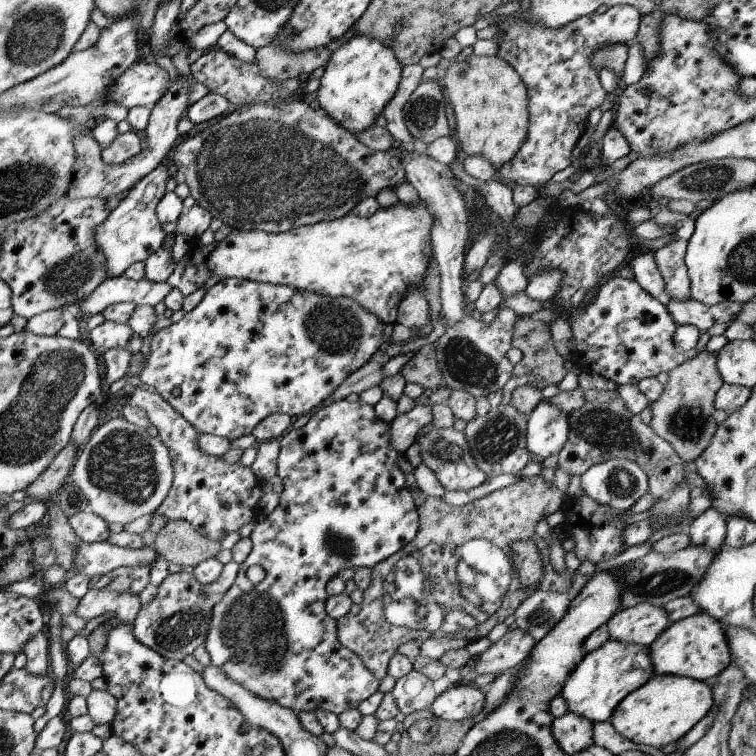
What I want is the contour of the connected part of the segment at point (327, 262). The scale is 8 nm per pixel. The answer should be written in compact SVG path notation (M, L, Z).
M419 200L416 207L398 201L389 208L379 208L368 218L354 216L349 212L336 220L302 225L281 233L234 230L211 250L211 254L205 260L207 264L205 268L219 279L237 278L237 280L289 286L294 290L305 290L329 298L343 296L357 302L363 310L377 316L384 324L394 325L397 308L405 294L405 288L415 286L421 292L425 292L423 279L429 268L430 259L433 260L433 252L429 248L431 226L433 226L433 216L427 212L425 202Z

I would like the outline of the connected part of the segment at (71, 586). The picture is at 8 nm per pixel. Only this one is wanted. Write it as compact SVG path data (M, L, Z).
M79 542L79 548L73 558L72 575L62 585L74 598L83 598L89 589L89 580L93 576L101 576L111 570L135 566L150 567L158 554L149 547L141 549L125 549L109 542Z

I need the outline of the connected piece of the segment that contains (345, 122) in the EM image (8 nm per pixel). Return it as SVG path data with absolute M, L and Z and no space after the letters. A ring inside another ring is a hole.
M348 35L346 42L331 52L324 66L316 90L320 109L353 135L367 130L397 90L401 67L393 52L375 38Z

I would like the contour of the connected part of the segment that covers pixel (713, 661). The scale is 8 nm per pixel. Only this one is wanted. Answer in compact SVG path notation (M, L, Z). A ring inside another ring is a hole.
M701 611L669 623L648 648L653 675L674 675L709 682L731 662L723 625Z

